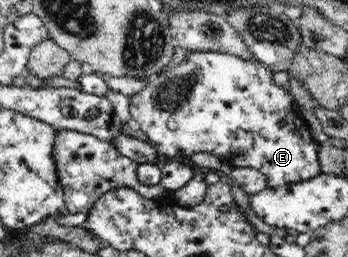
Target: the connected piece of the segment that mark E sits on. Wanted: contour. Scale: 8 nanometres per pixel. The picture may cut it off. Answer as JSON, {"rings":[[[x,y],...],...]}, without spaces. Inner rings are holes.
{"rings":[[[192,52],[182,64],[169,69],[166,73],[161,73],[151,78],[150,83],[144,87],[138,93],[129,96],[130,97],[130,112],[131,117],[135,122],[139,123],[139,129],[149,136],[149,140],[153,140],[156,144],[156,150],[158,154],[165,156],[191,156],[197,154],[197,152],[213,152],[217,154],[219,158],[225,160],[227,164],[231,164],[234,168],[245,168],[245,166],[251,166],[255,170],[259,171],[264,176],[264,182],[271,188],[285,187],[295,183],[303,182],[317,175],[321,175],[321,163],[318,160],[317,142],[311,138],[311,134],[307,132],[307,126],[303,120],[299,120],[297,116],[297,110],[293,108],[293,98],[284,88],[275,86],[273,84],[273,74],[271,70],[267,70],[262,62],[257,61],[255,57],[244,59],[234,56],[229,53],[221,52]]]}

